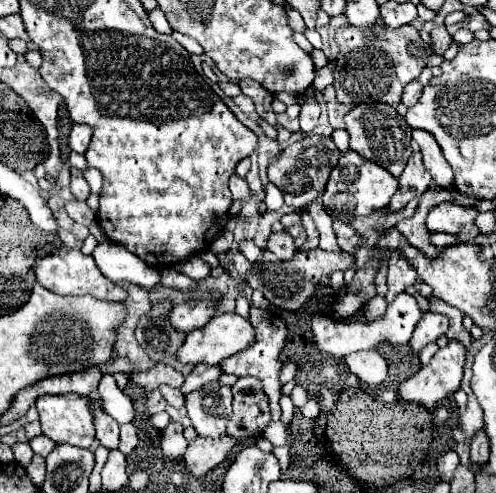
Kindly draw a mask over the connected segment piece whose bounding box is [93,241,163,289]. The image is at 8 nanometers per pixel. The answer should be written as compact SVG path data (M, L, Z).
M111 241L99 243L93 251L93 257L97 257L97 267L101 273L113 283L129 281L149 289L157 285L163 275L163 271L151 271L151 267L147 267L147 263L143 263L139 257L131 255L131 251Z

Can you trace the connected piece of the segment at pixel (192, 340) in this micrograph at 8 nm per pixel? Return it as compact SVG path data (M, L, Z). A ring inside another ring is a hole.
M221 313L221 315L215 315L207 325L203 325L199 331L191 331L183 343L183 347L179 347L175 359L179 363L191 363L191 365L197 365L197 363L207 363L207 365L217 365L221 363L223 359L235 355L237 351L243 351L247 349L251 343L253 343L253 337L255 337L255 331L251 327L251 323L243 317L239 317L237 313Z

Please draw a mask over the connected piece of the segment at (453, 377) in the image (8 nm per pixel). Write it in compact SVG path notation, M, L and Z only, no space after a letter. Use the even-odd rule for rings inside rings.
M449 341L441 347L417 375L399 385L399 397L407 403L419 403L433 411L437 403L459 389L463 377L465 347L459 341Z

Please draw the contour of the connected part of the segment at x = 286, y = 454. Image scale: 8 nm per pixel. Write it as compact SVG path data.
M288 445L282 447L275 447L273 454L277 457L281 470L284 472L289 468L291 462L290 447Z

